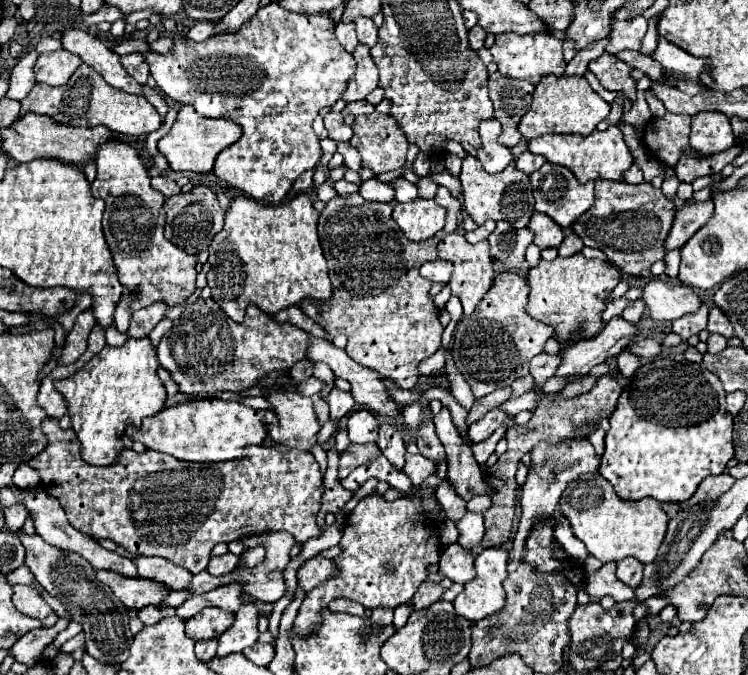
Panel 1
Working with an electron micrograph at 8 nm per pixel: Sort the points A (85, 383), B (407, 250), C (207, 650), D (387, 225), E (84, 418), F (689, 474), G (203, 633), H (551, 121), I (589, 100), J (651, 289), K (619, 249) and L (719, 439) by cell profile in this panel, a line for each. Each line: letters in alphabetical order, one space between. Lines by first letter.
A E
B D
C
F L
G
H I
J
K

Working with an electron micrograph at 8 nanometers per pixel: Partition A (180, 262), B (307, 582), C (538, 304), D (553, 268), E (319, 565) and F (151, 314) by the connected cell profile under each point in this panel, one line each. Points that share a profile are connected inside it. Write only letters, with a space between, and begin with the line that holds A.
A
B E
C D
F

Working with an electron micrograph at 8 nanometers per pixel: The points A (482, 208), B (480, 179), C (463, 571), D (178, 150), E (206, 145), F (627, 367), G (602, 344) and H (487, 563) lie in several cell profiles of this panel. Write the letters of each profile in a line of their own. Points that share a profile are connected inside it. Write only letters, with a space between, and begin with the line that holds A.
A B
C
D E
F
G
H

